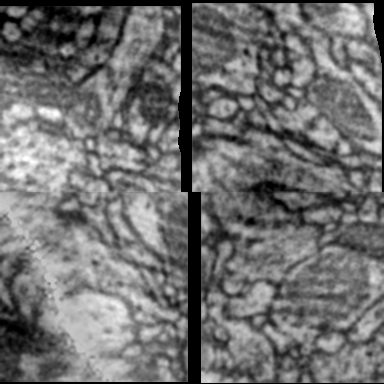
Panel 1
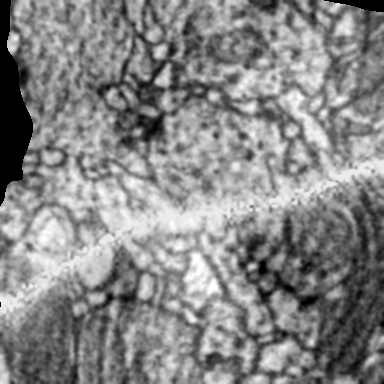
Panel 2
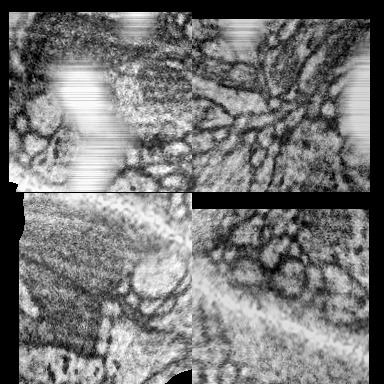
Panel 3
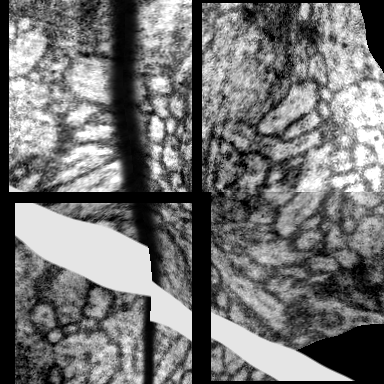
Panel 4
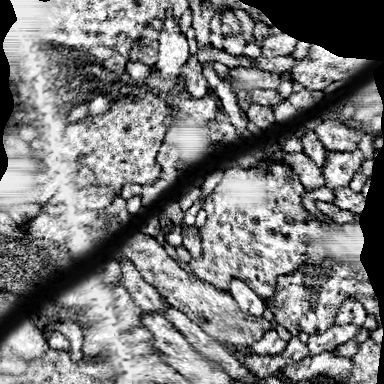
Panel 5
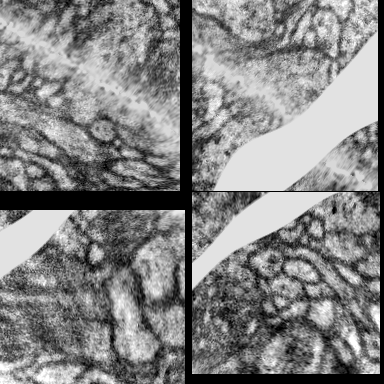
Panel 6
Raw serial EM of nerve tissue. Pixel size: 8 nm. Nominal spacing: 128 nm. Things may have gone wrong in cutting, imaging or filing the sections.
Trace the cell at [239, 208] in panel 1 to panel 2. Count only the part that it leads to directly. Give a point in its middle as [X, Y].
[305, 319]

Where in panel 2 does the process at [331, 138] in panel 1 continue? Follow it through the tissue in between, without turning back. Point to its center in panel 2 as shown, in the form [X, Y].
[140, 65]

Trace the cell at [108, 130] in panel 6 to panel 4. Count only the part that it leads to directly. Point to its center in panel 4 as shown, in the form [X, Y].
[99, 301]

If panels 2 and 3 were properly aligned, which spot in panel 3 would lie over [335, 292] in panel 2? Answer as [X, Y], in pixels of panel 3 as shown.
[117, 65]

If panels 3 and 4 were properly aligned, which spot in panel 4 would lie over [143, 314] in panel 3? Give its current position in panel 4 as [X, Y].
[40, 84]

